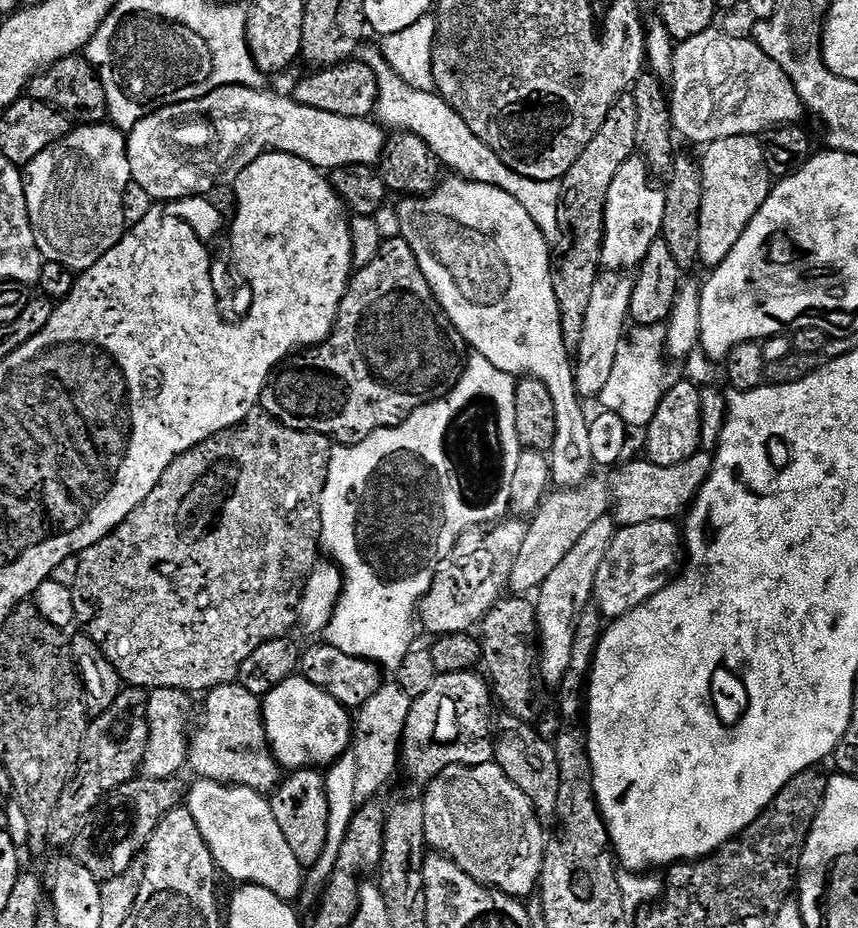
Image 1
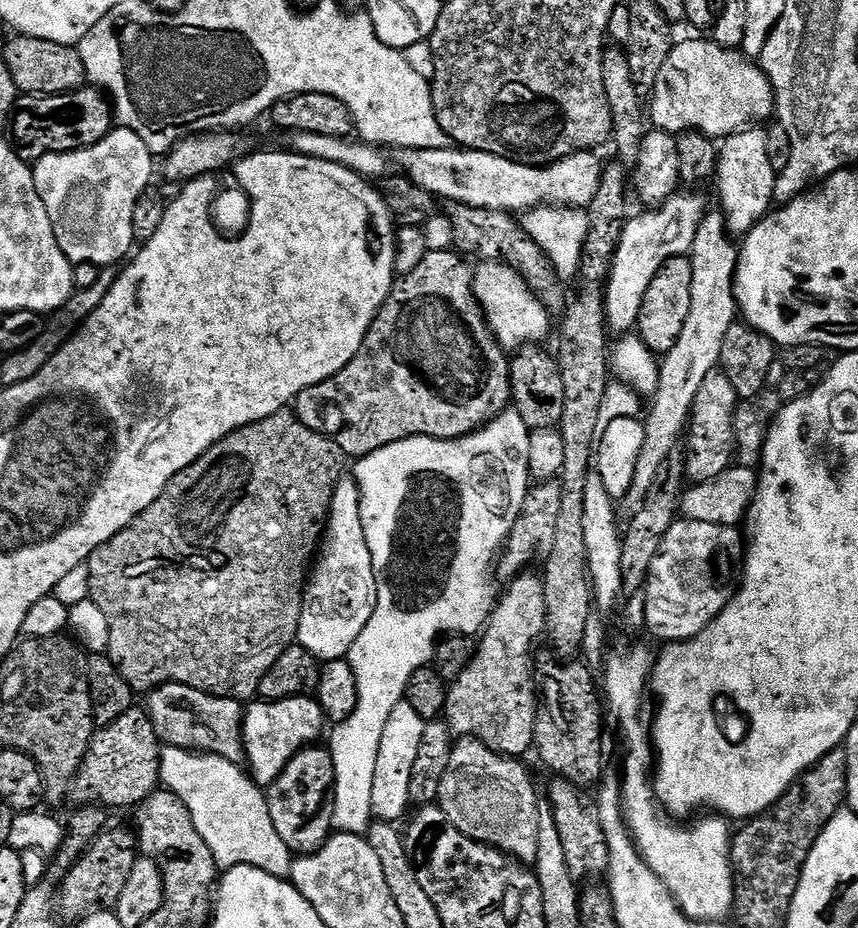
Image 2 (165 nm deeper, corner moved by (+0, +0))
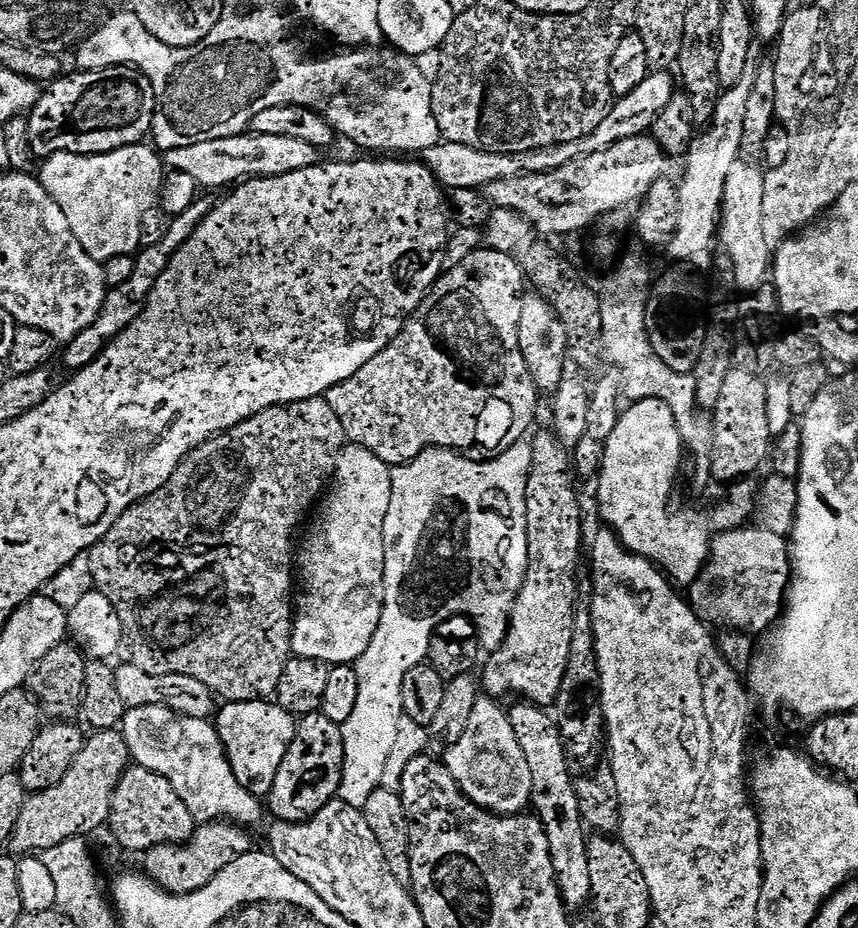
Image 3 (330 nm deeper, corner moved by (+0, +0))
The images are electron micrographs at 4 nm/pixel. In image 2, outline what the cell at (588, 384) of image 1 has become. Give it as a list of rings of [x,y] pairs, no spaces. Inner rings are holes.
[[[677,191],[663,204],[644,210],[641,216],[634,217],[632,221],[629,219],[621,227],[620,242],[612,258],[612,271],[603,289],[604,319],[613,333],[628,334],[636,328],[636,319],[642,310],[642,298],[646,298],[646,290],[650,282],[654,282],[654,274],[658,274],[658,270],[662,270],[664,263],[672,256],[688,256],[691,253],[706,208],[700,205],[699,198],[692,193],[695,191],[684,191],[688,192]]]

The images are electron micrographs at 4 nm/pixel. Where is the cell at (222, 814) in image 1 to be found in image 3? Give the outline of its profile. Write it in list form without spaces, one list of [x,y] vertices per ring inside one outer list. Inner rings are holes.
[[[160,704],[128,708],[122,716],[122,731],[128,747],[129,757],[139,767],[150,770],[174,788],[184,805],[184,811],[196,822],[235,822],[237,825],[252,824],[262,812],[262,804],[252,797],[253,793],[241,786],[232,774],[232,767],[224,756],[224,747],[220,745],[220,736],[208,720],[199,720],[172,712]]]

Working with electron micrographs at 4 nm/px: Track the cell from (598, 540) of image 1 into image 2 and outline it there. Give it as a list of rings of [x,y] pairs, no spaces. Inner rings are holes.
[[[709,211],[699,224],[694,246],[690,253],[693,267],[693,281],[690,284],[690,311],[677,342],[659,363],[659,382],[651,397],[650,410],[643,421],[644,436],[642,451],[638,454],[634,470],[634,482],[628,491],[627,499],[638,504],[645,498],[658,467],[666,460],[670,452],[677,449],[678,436],[685,433],[688,417],[694,398],[706,374],[715,371],[722,352],[722,340],[726,332],[736,322],[738,309],[734,291],[738,250],[733,246],[723,222],[723,213]]]

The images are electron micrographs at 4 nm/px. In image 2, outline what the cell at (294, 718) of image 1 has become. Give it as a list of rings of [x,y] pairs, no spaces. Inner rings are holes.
[[[311,695],[252,703],[244,708],[242,725],[246,768],[257,784],[267,786],[275,782],[294,753],[315,741],[312,739],[323,730],[326,717],[320,709],[320,701]]]

